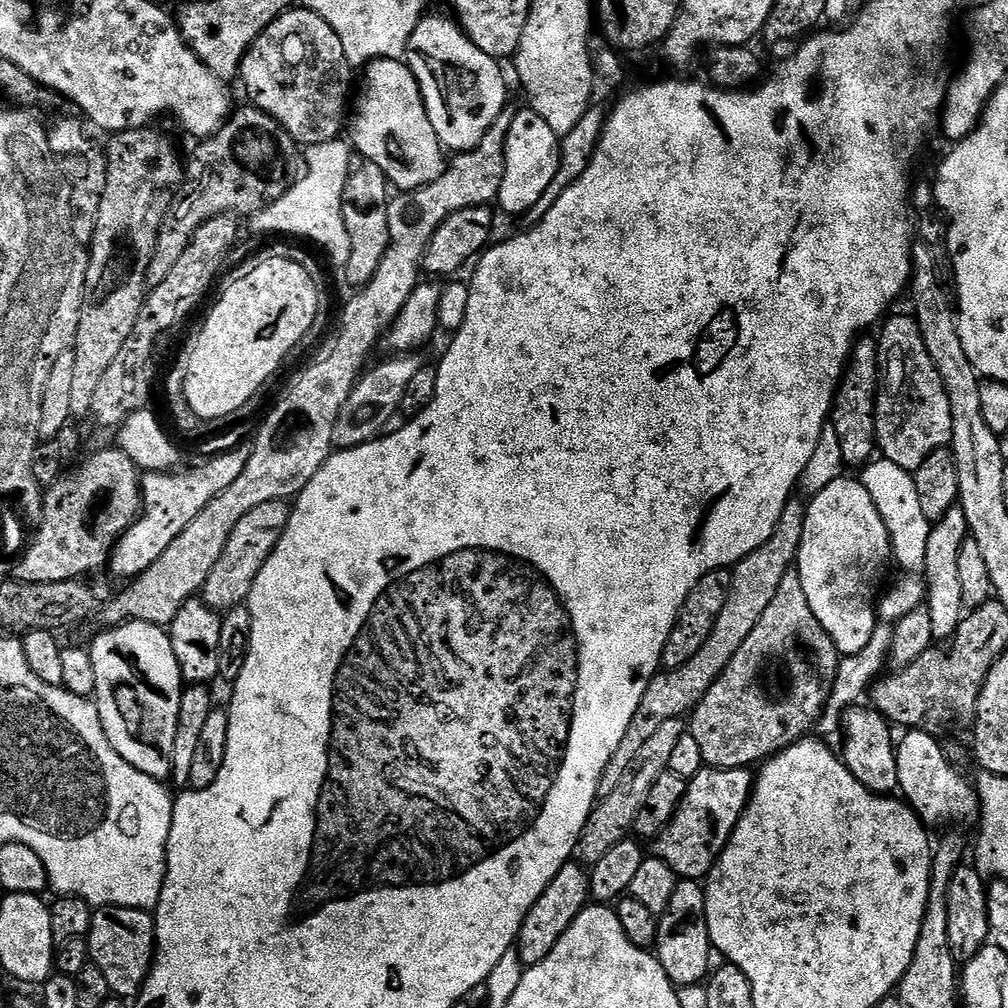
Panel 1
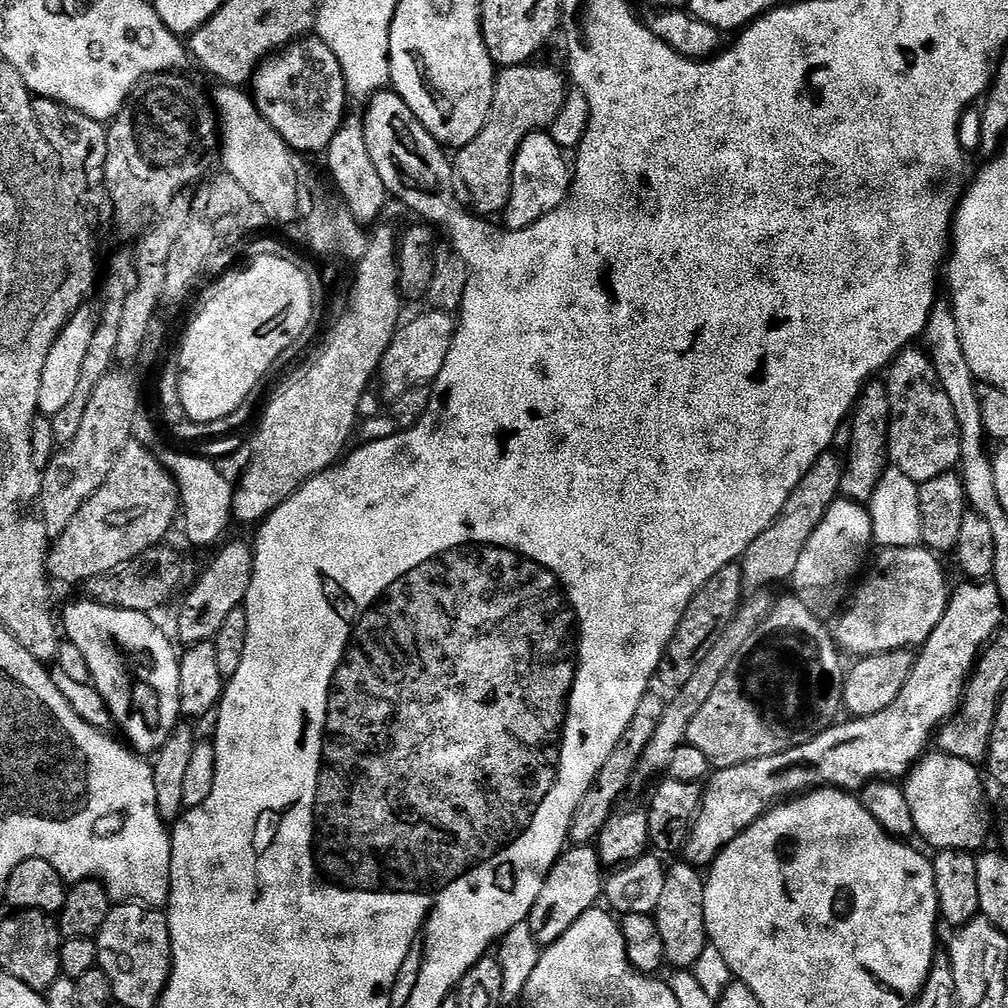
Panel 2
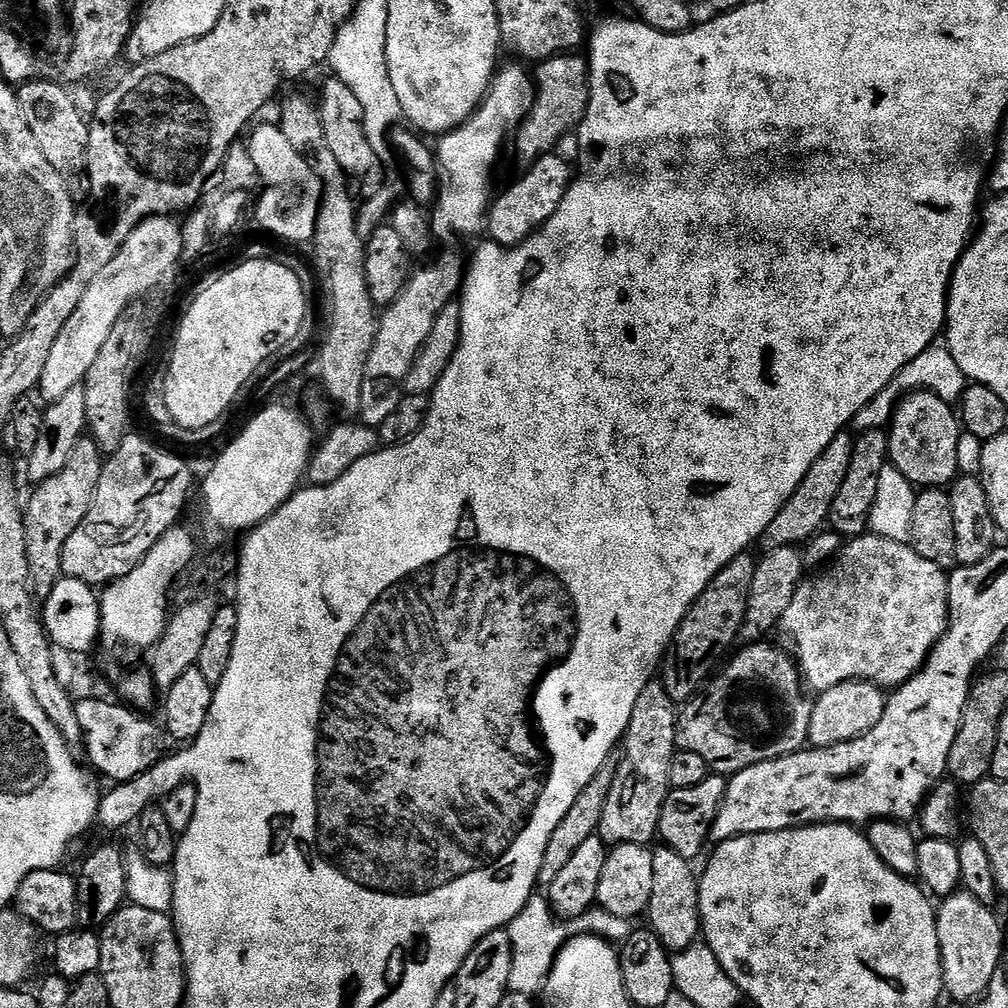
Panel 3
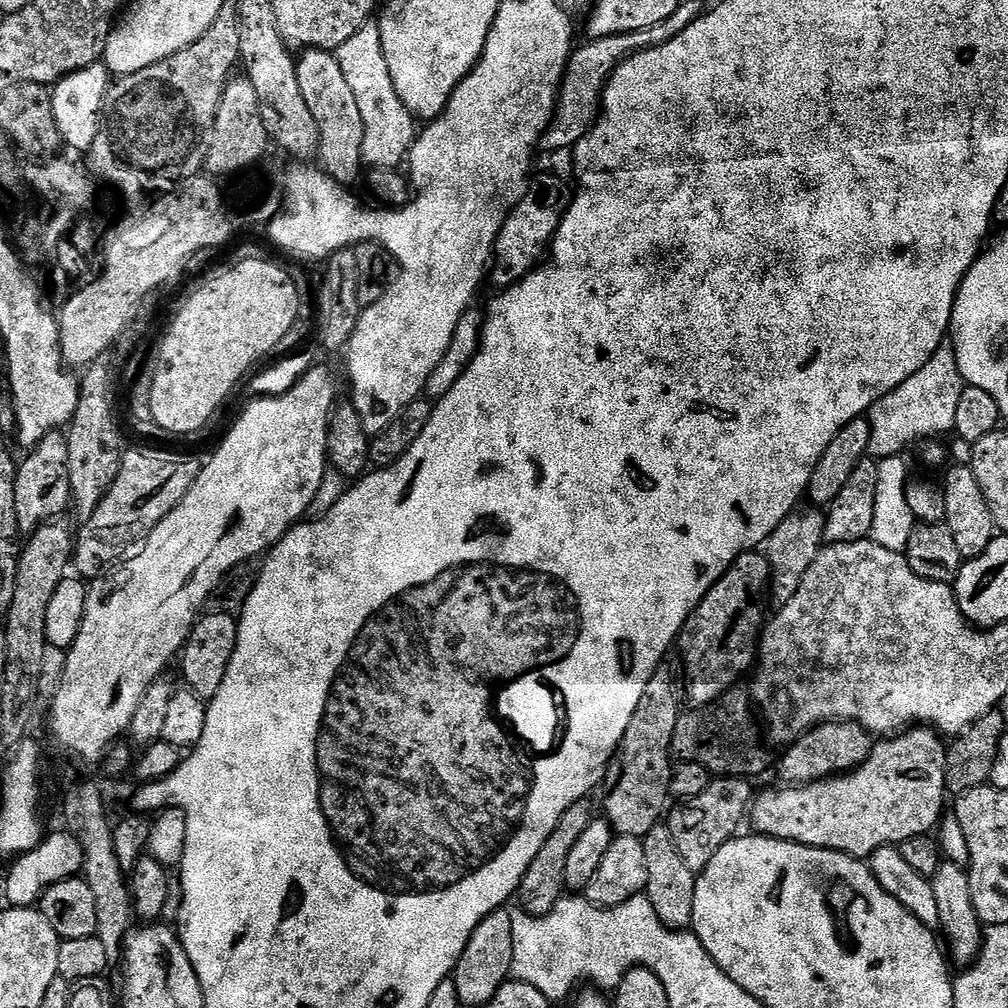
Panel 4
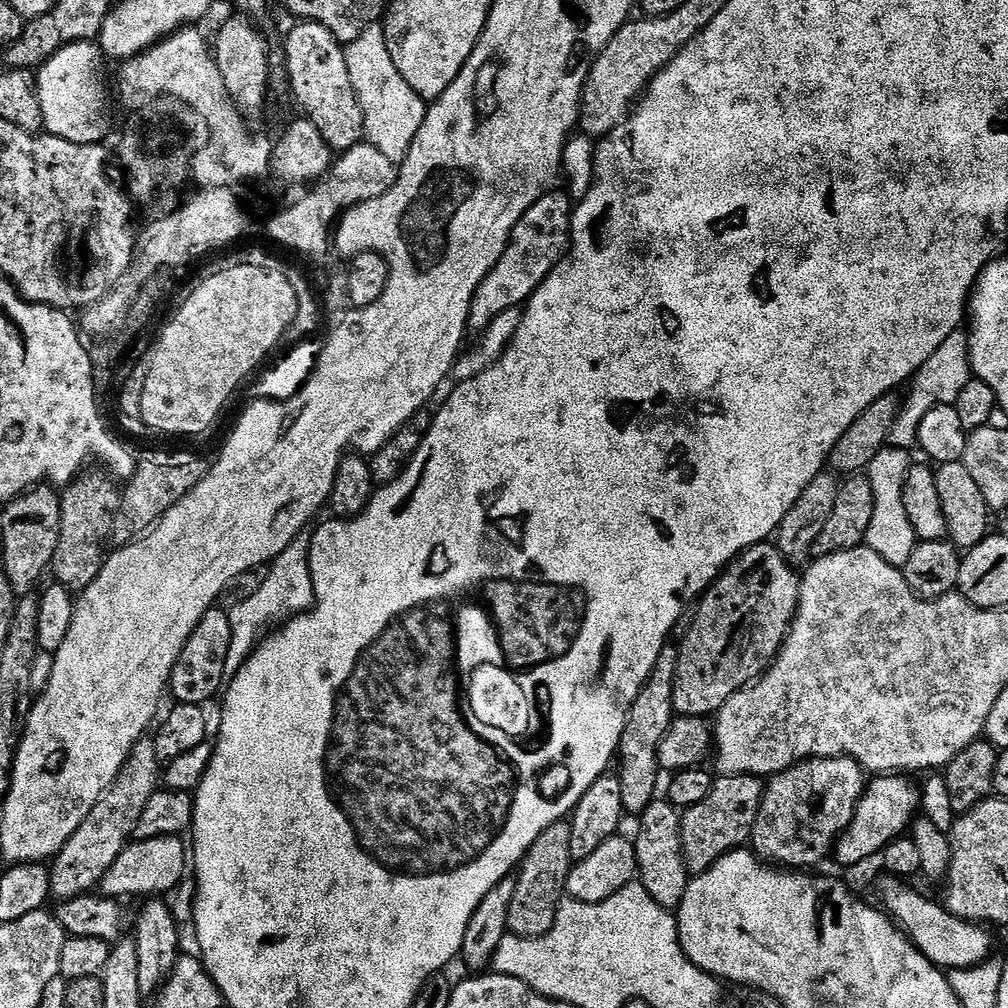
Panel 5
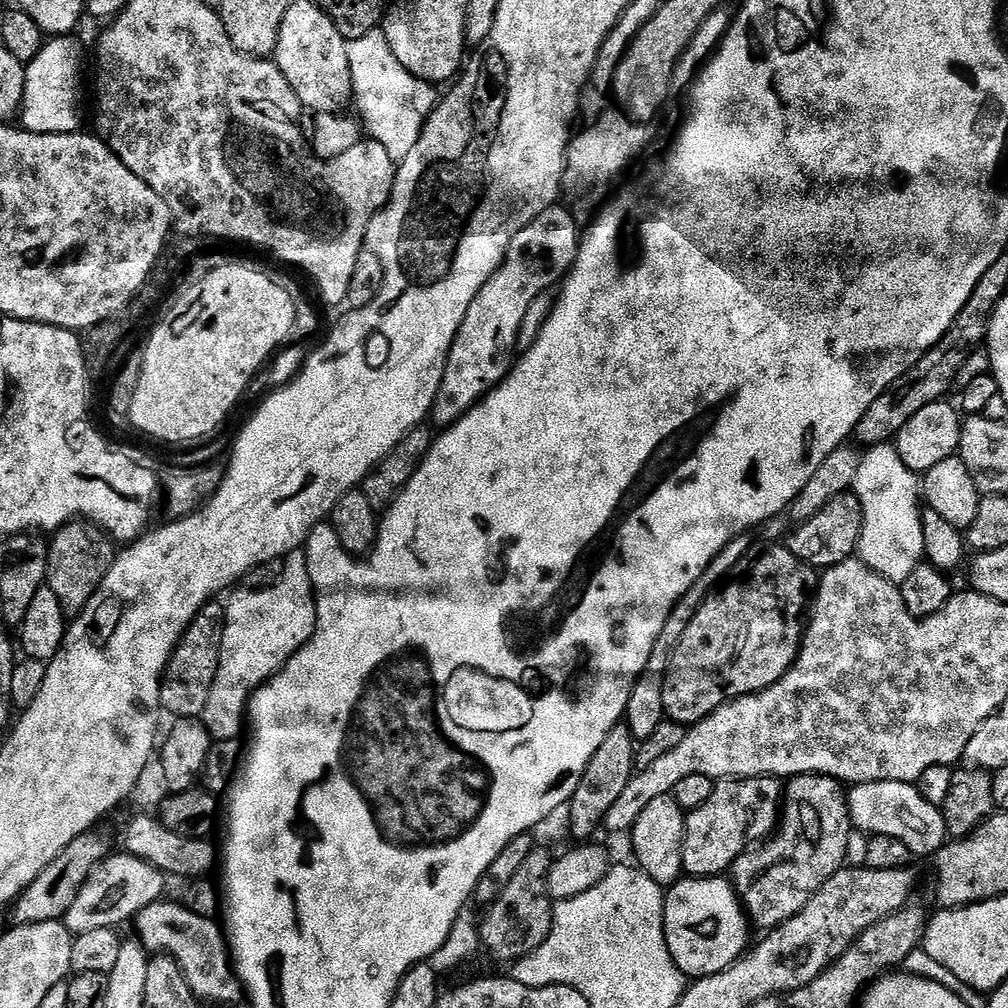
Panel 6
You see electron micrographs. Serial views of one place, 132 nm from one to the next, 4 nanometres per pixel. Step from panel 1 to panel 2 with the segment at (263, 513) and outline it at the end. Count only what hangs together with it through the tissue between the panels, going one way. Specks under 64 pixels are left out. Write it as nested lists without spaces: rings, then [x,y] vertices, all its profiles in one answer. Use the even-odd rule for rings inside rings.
[[[240,540],[227,544],[225,543],[219,549],[221,552],[205,566],[204,573],[189,590],[188,597],[176,616],[176,632],[180,635],[181,645],[191,646],[215,641],[218,630],[222,630],[222,625],[226,623],[226,618],[234,614],[234,610],[241,607],[248,596],[253,549],[249,545],[247,548]]]

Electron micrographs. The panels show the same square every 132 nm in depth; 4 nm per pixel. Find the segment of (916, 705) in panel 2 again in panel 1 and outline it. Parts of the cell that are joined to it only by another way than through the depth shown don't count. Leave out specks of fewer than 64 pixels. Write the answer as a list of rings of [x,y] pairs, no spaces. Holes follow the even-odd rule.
[[[705,766],[688,781],[688,792],[678,806],[674,818],[651,845],[651,855],[666,862],[682,880],[711,877],[712,868],[720,861],[730,834],[738,826],[744,808],[752,797],[754,776],[747,768],[709,768]]]

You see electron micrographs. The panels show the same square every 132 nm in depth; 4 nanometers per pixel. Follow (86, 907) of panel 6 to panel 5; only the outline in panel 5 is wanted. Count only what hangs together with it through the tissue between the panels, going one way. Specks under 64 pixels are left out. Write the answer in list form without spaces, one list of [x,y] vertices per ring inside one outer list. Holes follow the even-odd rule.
[[[159,836],[149,840],[136,840],[122,849],[117,860],[110,866],[102,881],[102,892],[103,895],[113,898],[156,898],[161,894],[172,894],[185,880],[187,872],[184,871],[187,868],[189,871],[190,852],[181,837]]]

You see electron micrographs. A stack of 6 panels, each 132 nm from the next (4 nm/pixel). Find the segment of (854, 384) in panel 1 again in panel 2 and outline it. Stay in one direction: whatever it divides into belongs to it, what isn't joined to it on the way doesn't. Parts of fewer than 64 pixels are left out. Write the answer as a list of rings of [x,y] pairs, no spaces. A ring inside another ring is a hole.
[[[876,378],[869,380],[850,413],[852,429],[848,432],[848,457],[845,455],[842,460],[844,469],[840,483],[840,496],[843,499],[862,505],[867,505],[872,499],[888,460],[887,432],[890,412],[885,385]]]

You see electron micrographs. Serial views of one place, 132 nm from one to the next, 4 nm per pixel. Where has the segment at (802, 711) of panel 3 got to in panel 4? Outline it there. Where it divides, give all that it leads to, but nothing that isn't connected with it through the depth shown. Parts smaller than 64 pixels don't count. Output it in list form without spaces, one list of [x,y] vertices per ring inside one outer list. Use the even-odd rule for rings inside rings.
[[[734,687],[707,708],[692,708],[681,715],[672,743],[672,755],[677,761],[706,766],[717,777],[757,778],[767,770],[768,752],[760,741],[762,728],[749,693],[742,689]]]

